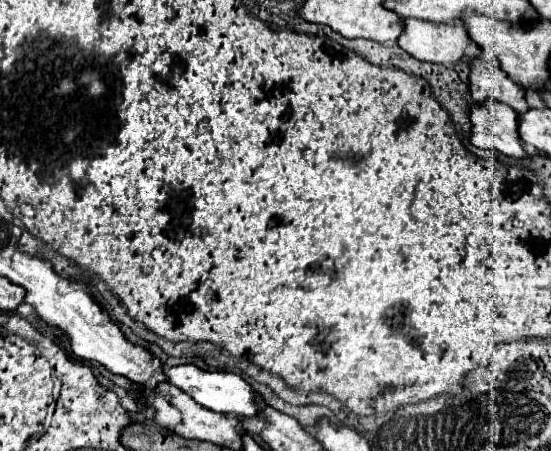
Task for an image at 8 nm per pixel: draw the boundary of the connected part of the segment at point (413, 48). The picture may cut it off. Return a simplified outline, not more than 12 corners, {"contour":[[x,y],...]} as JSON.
{"contour":[[403,18],[397,44],[421,62],[453,66],[465,26]]}

